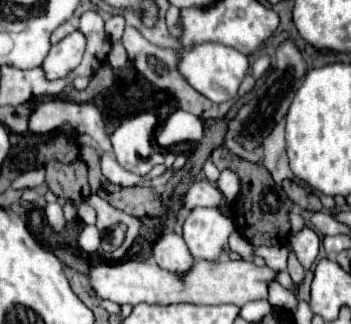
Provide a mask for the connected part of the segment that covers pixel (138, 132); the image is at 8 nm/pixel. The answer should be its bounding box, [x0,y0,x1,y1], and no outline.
[111,113,163,175]

